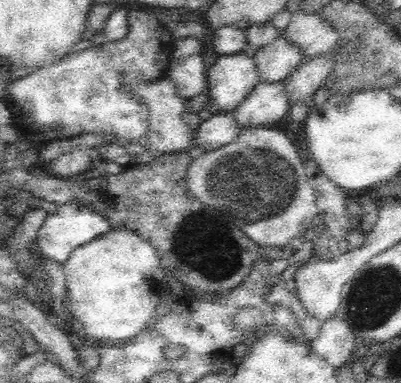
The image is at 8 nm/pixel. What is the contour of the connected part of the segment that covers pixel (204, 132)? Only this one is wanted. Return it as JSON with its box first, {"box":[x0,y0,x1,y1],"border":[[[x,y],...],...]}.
{"box":[192,112,241,151],"border":[[[213,112],[211,118],[203,120],[194,130],[192,145],[209,151],[219,149],[231,143],[241,128],[231,112]]]}

